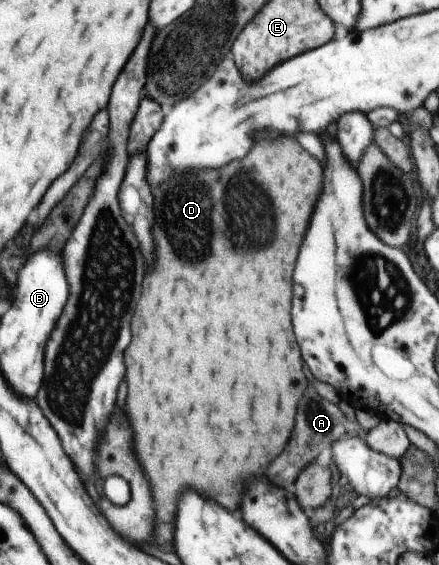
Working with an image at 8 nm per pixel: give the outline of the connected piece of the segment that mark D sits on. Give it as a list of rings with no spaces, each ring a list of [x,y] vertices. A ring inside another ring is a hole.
[[[277,137],[277,139],[261,139],[253,145],[253,149],[239,161],[231,161],[227,163],[227,167],[221,167],[221,169],[211,169],[211,171],[187,171],[187,173],[173,173],[169,177],[169,181],[160,183],[159,187],[155,190],[155,205],[153,209],[157,211],[157,215],[154,214],[154,219],[157,219],[157,271],[155,271],[155,263],[151,265],[151,269],[147,271],[145,275],[145,281],[143,281],[143,297],[139,299],[139,305],[135,309],[135,315],[133,315],[133,321],[131,321],[131,331],[133,331],[133,339],[131,339],[131,345],[127,347],[125,351],[125,365],[127,365],[127,383],[129,383],[129,395],[127,395],[127,415],[131,415],[131,425],[135,427],[135,451],[139,451],[139,461],[143,461],[143,469],[147,473],[147,477],[151,479],[151,489],[153,489],[153,495],[155,495],[155,509],[157,509],[157,543],[169,543],[173,539],[173,527],[175,527],[175,507],[177,507],[177,495],[181,489],[185,487],[191,487],[195,491],[203,491],[203,495],[215,499],[217,503],[221,503],[223,507],[227,507],[229,511],[237,509],[239,505],[239,483],[243,483],[243,479],[247,479],[249,475],[263,475],[263,471],[269,467],[269,463],[279,455],[279,451],[283,451],[289,435],[291,435],[291,429],[295,425],[295,411],[297,411],[297,403],[299,399],[303,397],[303,391],[308,386],[307,377],[303,375],[303,361],[299,359],[299,345],[295,341],[295,335],[293,335],[293,325],[291,325],[291,295],[293,295],[293,269],[295,269],[295,261],[297,259],[287,259],[289,253],[295,253],[299,251],[299,245],[303,241],[303,235],[307,231],[307,225],[309,225],[309,219],[311,219],[311,213],[313,213],[313,205],[319,197],[319,191],[321,191],[321,179],[323,179],[323,173],[321,173],[321,165],[319,161],[309,153],[305,151],[299,141],[295,137]],[[277,211],[283,211],[279,215],[287,215],[289,223],[291,223],[291,235],[289,235],[289,247],[287,247],[287,255],[285,255],[285,247],[281,247],[279,251],[275,251],[273,247],[273,255],[269,255],[269,219],[271,219],[271,213],[273,213],[273,219],[279,217]]]

